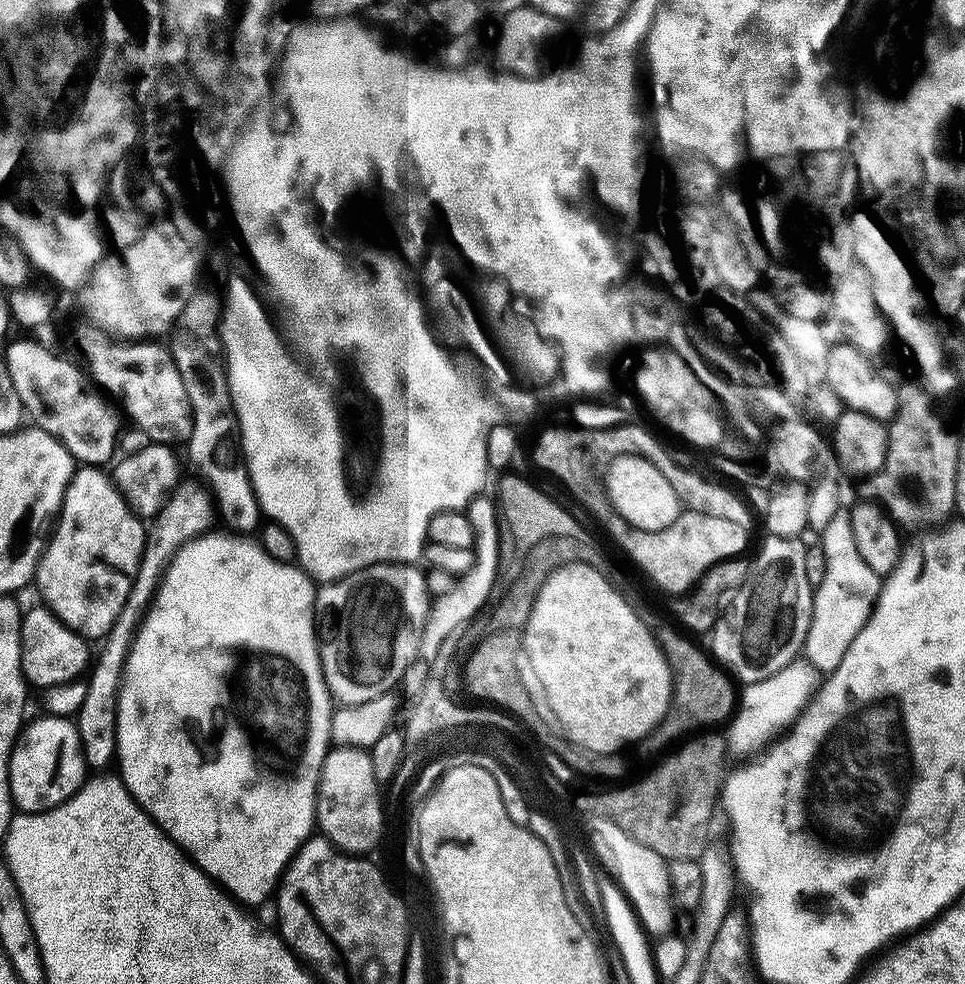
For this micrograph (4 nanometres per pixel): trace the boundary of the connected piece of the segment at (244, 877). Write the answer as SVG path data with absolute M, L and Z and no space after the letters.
M209 530L177 549L168 561L158 587L132 637L116 698L115 759L118 764L120 760L118 775L127 786L128 792L156 821L160 829L183 852L192 857L196 867L202 869L207 876L211 876L219 887L241 905L260 904L268 895L268 899L273 895L285 868L292 861L292 855L313 835L316 787L320 784L320 771L330 751L330 722L334 701L328 693L320 669L320 650L314 619L317 589L312 588L313 577L295 563L283 564L270 558L264 547L247 535L237 534L232 530L216 531Z

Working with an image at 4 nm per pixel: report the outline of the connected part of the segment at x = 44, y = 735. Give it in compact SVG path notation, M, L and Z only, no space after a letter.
M44 714L41 717L41 720L34 721L32 725L29 723L21 731L16 746L12 749L12 760L8 764L8 785L12 788L12 798L15 807L24 814L45 812L48 808L66 802L79 790L86 779L84 751L80 749L80 735L75 723L63 716Z

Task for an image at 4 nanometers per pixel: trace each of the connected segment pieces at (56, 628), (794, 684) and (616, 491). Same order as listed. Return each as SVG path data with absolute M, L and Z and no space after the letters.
M39 607L29 612L27 609L20 618L20 669L24 671L25 681L29 685L37 684L40 690L79 681L90 664L89 641L60 623L47 607Z
M808 662L800 663L790 663L778 670L778 674L743 689L738 707L727 725L726 748L729 753L737 752L740 756L748 756L759 748L767 749L770 742L775 741L785 729L796 723L818 687L816 668Z
M618 456L606 469L606 491L611 507L625 520L625 525L642 530L662 530L679 518L682 505L676 497L674 486L666 482L662 470L658 470L641 456Z

